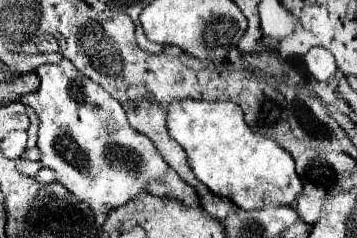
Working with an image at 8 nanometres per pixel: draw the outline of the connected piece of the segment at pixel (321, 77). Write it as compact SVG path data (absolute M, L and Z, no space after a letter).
M311 48L307 54L305 54L305 66L307 66L307 72L319 80L319 82L325 82L329 78L335 76L337 72L337 64L335 64L335 58L329 50L325 48Z

